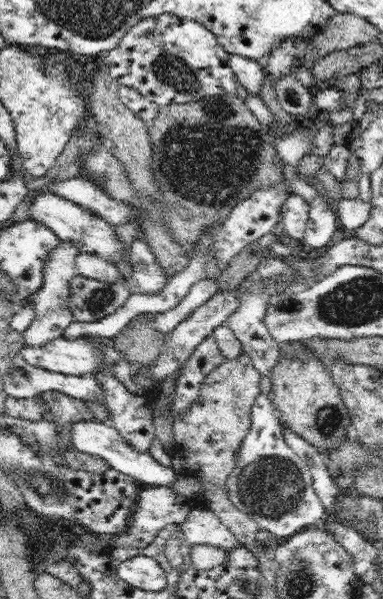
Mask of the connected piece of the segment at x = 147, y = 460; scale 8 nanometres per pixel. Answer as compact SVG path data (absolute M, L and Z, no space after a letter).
M96 420L76 422L71 428L71 445L74 451L98 455L103 458L112 470L120 471L136 480L153 486L170 487L176 480L177 472L172 466L166 466L156 461L149 452L140 452L119 433L111 423Z

